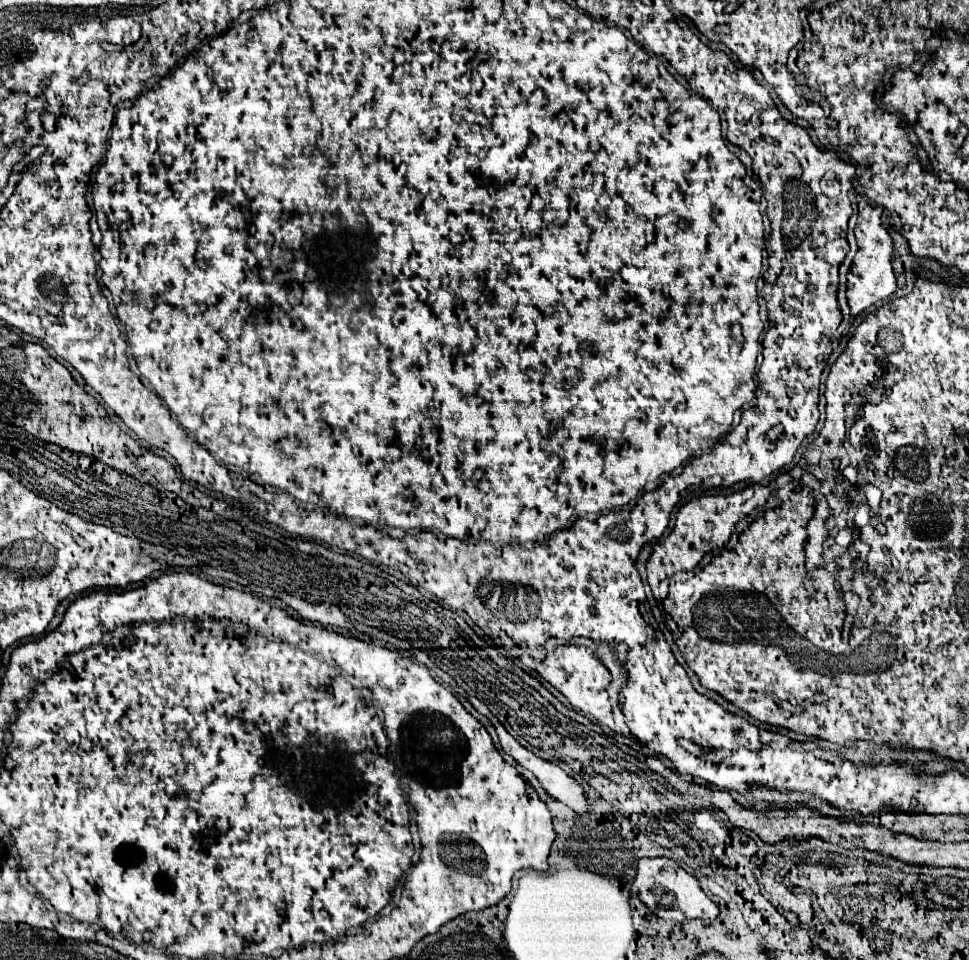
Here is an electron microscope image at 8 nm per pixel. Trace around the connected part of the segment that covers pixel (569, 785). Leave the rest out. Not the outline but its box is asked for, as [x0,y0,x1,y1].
[495,725,591,815]

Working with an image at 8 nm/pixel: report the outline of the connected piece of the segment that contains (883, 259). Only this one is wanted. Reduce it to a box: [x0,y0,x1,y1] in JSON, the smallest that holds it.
[847,205,895,317]

